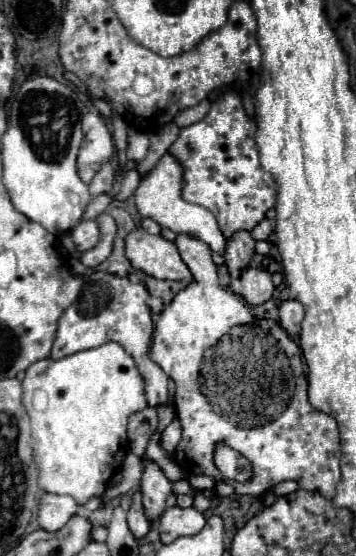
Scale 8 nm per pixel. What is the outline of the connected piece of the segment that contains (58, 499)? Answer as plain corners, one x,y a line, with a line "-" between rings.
45,493
39,503
37,521
47,531
59,531
75,513
79,513
79,505
73,497

